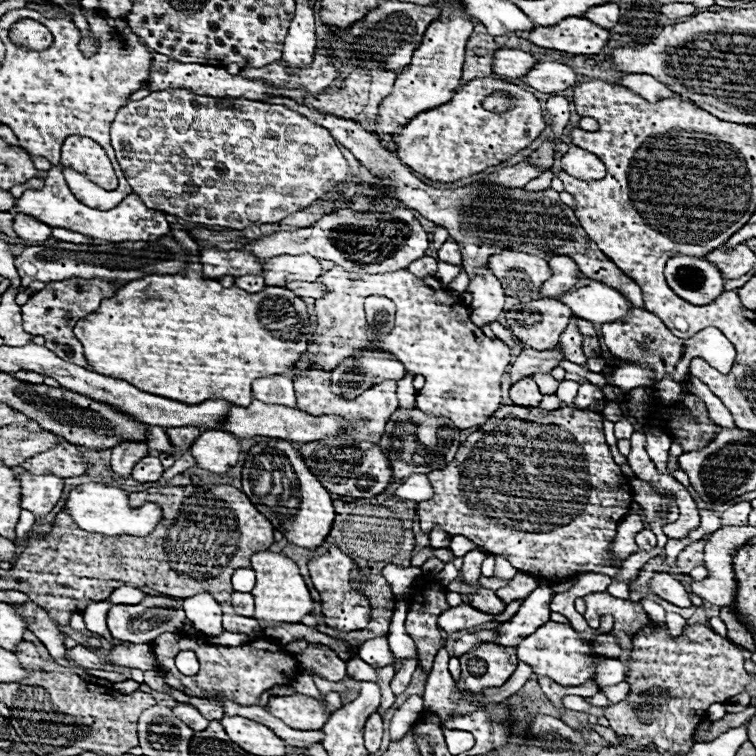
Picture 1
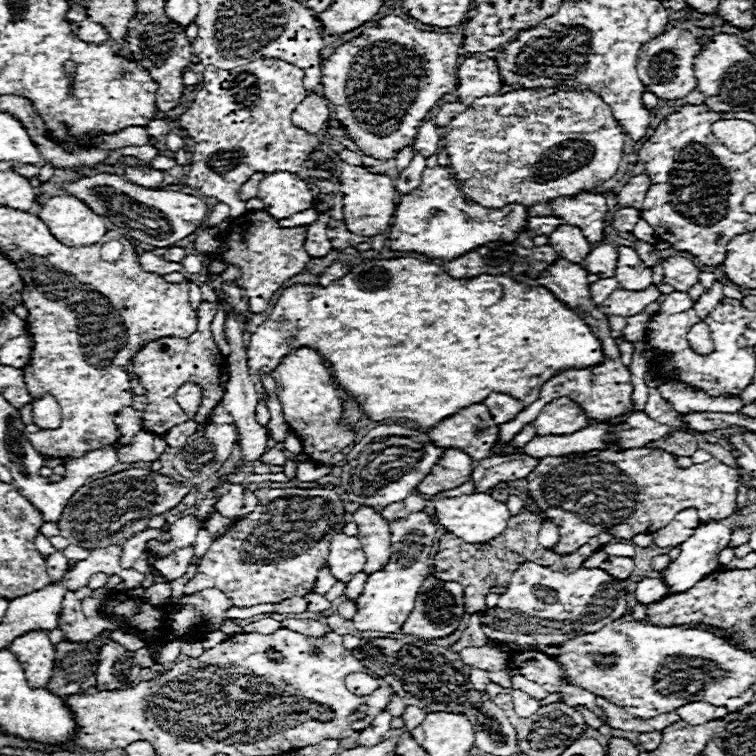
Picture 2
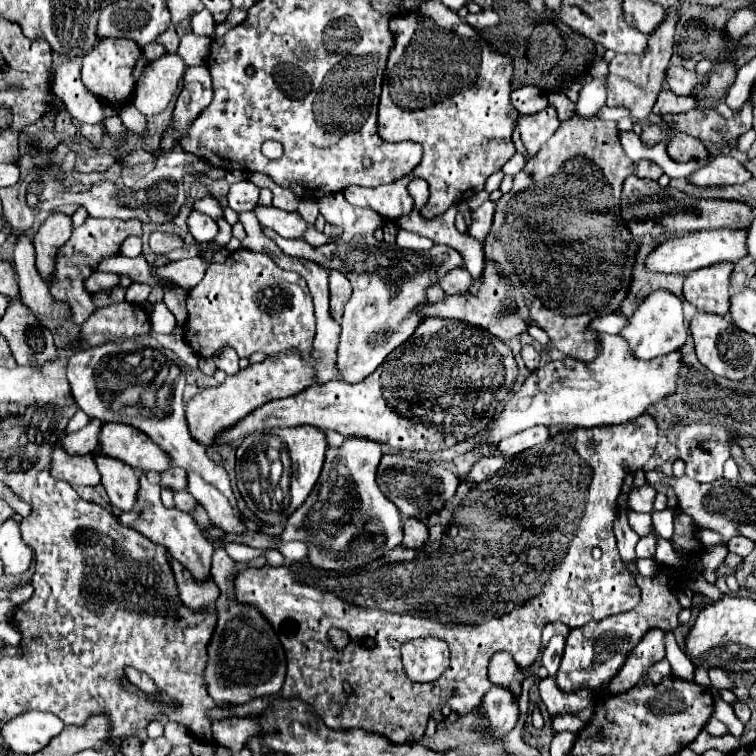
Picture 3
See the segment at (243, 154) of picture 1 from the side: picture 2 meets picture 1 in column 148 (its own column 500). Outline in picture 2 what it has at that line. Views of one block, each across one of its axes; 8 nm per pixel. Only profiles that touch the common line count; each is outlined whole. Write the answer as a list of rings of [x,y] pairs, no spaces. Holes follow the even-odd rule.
[[[530,88],[508,94],[476,98],[466,112],[452,118],[446,126],[444,148],[450,156],[450,168],[468,200],[488,208],[504,204],[534,206],[560,196],[574,196],[580,190],[592,190],[610,180],[624,156],[624,132],[620,130],[610,106],[592,90]]]

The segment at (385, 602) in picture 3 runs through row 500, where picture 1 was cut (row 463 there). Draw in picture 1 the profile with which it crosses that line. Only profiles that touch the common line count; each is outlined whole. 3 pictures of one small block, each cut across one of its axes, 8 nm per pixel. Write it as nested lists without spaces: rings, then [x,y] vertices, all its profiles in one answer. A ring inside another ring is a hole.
[[[502,404],[488,420],[486,424],[482,424],[476,432],[472,432],[466,442],[462,442],[462,446],[458,448],[458,454],[454,458],[454,462],[450,462],[446,468],[442,470],[432,470],[428,474],[430,478],[430,484],[434,488],[434,496],[430,500],[424,500],[418,504],[418,516],[420,516],[420,528],[422,532],[430,534],[436,526],[440,526],[450,538],[454,536],[466,536],[468,540],[472,540],[474,544],[486,548],[488,552],[492,554],[502,554],[504,558],[510,560],[510,564],[520,570],[520,572],[526,572],[530,576],[536,576],[536,578],[542,578],[550,584],[554,582],[564,582],[566,578],[574,578],[576,574],[580,572],[600,572],[600,574],[608,574],[608,576],[616,576],[620,572],[620,566],[622,566],[622,560],[614,560],[612,552],[610,552],[610,546],[616,538],[616,526],[618,522],[628,514],[630,510],[630,504],[632,504],[632,490],[630,490],[630,482],[628,478],[622,474],[620,466],[614,462],[612,458],[612,452],[610,452],[610,446],[606,444],[604,440],[604,430],[602,430],[602,416],[596,414],[596,412],[590,412],[590,410],[578,410],[578,408],[560,408],[560,410],[554,410],[554,412],[548,412],[548,410],[540,410],[540,408],[522,408],[522,406],[516,406],[516,404]],[[552,466],[566,466],[568,468],[568,478],[566,476],[552,476],[548,472],[544,474],[530,474],[528,470],[556,470]],[[540,526],[546,526],[546,532],[540,532]],[[560,526],[566,526],[566,530],[558,530]],[[614,560],[614,564],[612,564]]]

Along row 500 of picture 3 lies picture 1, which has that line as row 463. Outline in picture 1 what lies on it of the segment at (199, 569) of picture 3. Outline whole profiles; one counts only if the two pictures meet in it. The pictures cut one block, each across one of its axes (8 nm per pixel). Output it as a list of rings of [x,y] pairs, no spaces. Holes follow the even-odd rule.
[[[146,456],[142,458],[134,470],[132,470],[132,478],[146,484],[146,482],[158,482],[162,478],[162,472],[164,472],[164,466],[160,464],[160,458],[156,456]]]

